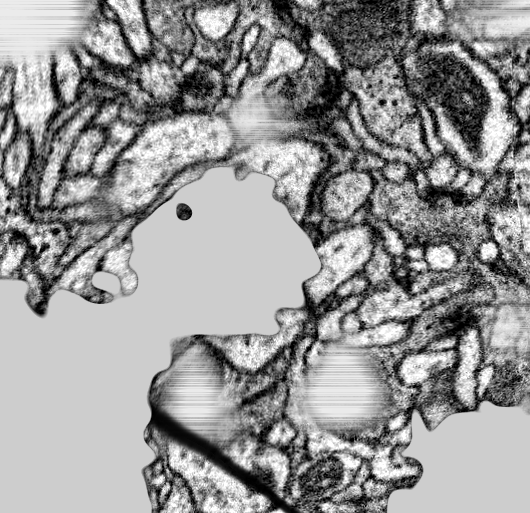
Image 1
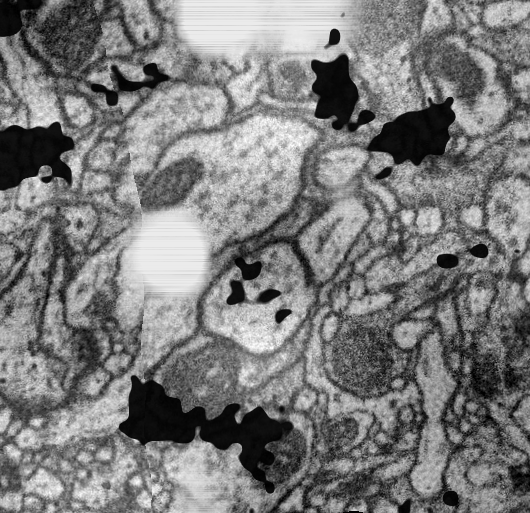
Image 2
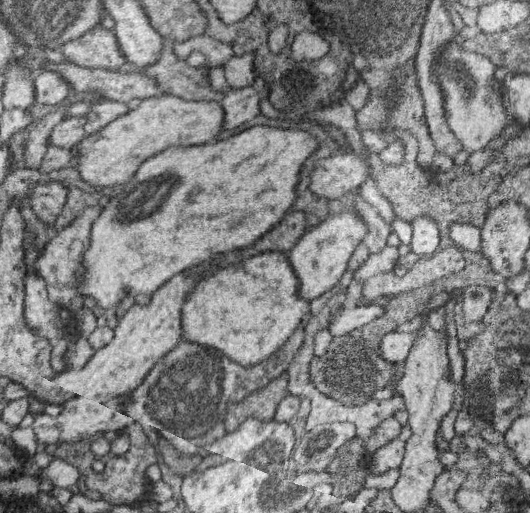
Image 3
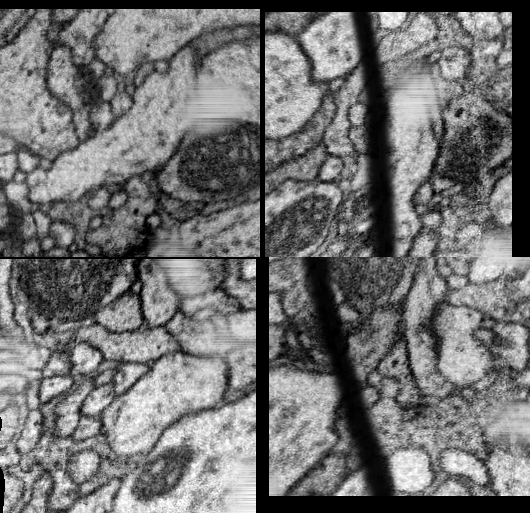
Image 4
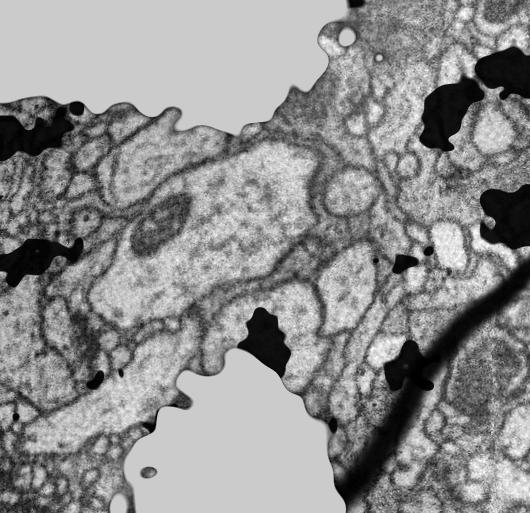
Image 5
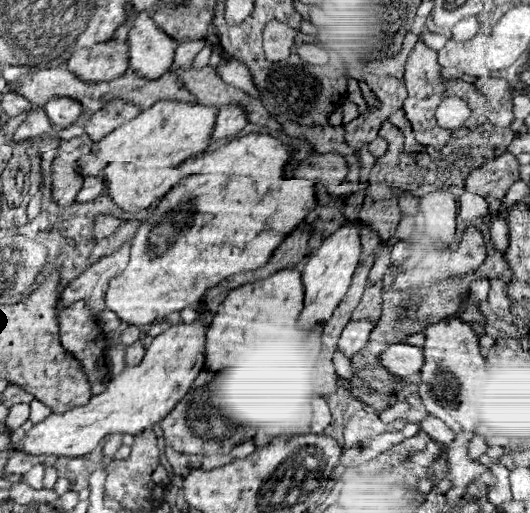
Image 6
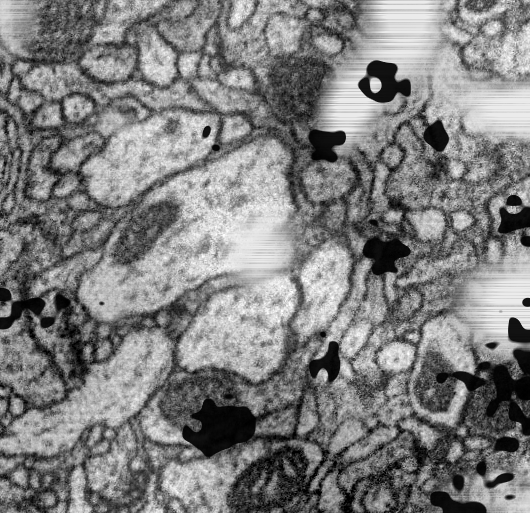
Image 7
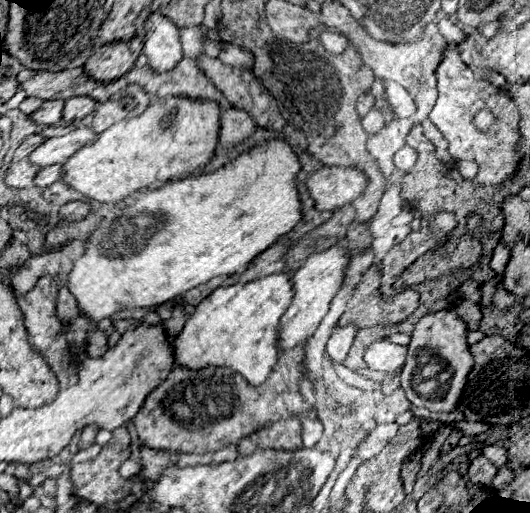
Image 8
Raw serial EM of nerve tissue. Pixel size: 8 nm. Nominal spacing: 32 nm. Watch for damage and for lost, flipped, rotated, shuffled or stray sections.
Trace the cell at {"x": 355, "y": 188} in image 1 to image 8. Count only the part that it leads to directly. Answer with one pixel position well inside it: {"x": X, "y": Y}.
{"x": 335, "y": 188}

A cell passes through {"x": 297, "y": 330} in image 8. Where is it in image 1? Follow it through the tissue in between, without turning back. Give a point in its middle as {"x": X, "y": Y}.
{"x": 333, "y": 260}

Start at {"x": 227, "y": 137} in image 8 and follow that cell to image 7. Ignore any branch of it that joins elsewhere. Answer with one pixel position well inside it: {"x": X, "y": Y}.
{"x": 236, "y": 127}

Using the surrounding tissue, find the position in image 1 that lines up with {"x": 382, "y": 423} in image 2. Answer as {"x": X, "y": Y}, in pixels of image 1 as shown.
{"x": 371, "y": 467}

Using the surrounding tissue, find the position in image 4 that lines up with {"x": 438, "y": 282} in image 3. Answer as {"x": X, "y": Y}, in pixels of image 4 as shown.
{"x": 411, "y": 53}

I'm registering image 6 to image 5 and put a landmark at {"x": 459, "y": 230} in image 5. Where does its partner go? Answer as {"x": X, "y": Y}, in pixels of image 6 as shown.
{"x": 451, "y": 200}

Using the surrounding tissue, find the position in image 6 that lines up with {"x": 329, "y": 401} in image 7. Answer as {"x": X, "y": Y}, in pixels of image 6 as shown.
{"x": 337, "y": 400}

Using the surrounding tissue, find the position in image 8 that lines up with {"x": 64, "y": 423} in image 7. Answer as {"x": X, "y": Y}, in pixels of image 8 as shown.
{"x": 53, "y": 424}

